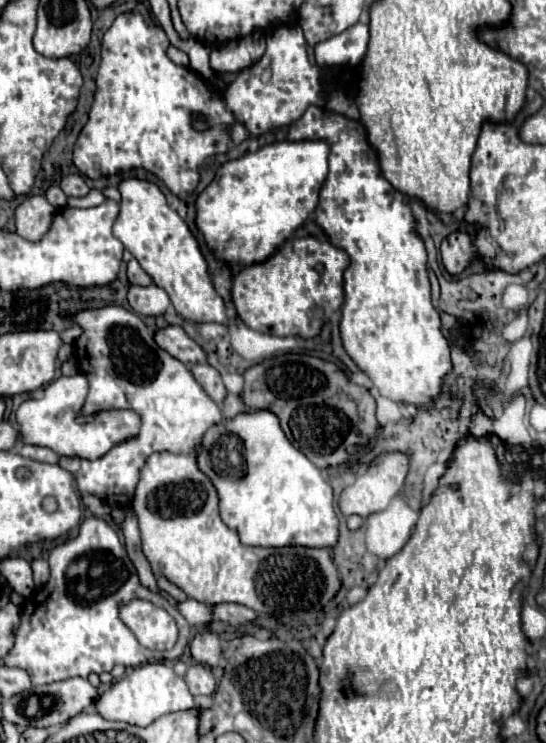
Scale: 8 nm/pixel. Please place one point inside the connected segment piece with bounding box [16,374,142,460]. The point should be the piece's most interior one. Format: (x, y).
(50, 421)

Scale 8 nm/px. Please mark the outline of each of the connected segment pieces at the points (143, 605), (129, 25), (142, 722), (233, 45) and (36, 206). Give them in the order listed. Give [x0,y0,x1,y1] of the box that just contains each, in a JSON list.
[[122,600,178,650],[74,12,236,194],[94,662,198,726],[210,34,264,74],[16,196,56,242]]

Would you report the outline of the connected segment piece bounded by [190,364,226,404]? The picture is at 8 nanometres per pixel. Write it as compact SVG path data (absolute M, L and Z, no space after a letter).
M194 364L192 368L192 374L196 378L196 382L204 388L204 392L214 400L214 402L224 402L226 398L226 388L222 384L222 378L218 374L216 368L212 368L210 364Z

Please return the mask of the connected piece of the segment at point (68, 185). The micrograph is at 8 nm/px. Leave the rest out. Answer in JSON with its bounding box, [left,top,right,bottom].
[60,174,88,198]

